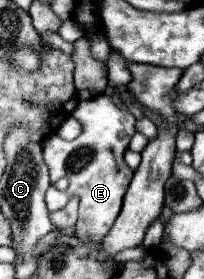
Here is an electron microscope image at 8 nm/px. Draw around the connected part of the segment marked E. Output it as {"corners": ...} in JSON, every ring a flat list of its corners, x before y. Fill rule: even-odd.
{"corners":[[106,94,80,102,76,106,74,116,84,124,82,134,72,142,66,142,60,136,52,134,44,146,44,160,50,168,52,178,52,188,46,192,46,204,50,212,56,212,66,206,70,196,78,196,80,198,80,218,76,222,78,238,84,240,84,236,90,236,96,242,100,242,112,228,114,220,118,218,126,186,130,184,134,174,124,162,124,152,128,150,130,138,136,134,134,130,136,118,128,110,116,106,112,96],[62,178,68,180,66,190,56,188,56,182]]}

